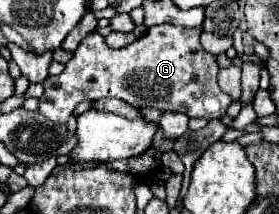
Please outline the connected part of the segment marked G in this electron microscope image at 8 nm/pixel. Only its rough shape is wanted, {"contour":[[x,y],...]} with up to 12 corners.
{"contour":[[157,25],[123,49],[93,31],[43,81],[39,111],[81,101],[219,119],[233,99],[201,27]]}

